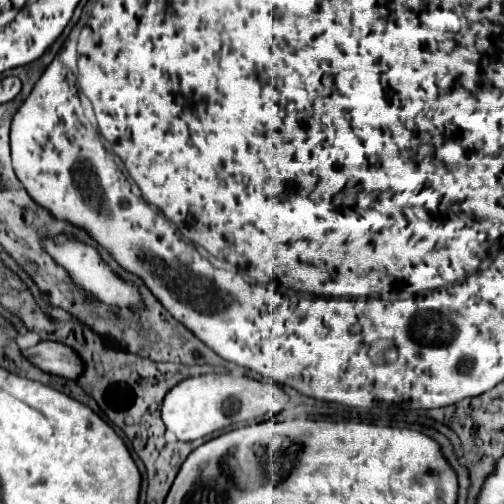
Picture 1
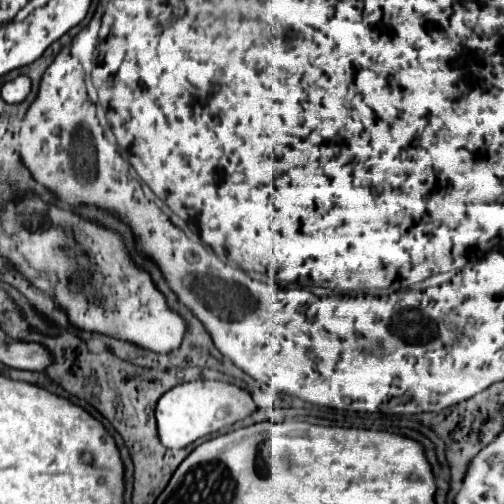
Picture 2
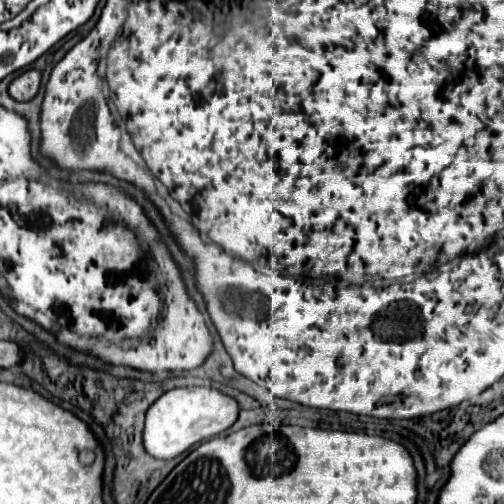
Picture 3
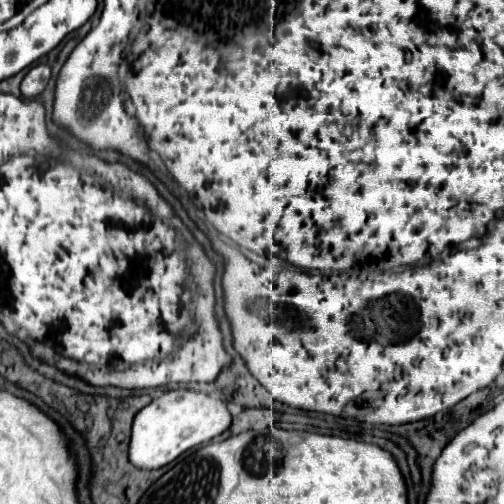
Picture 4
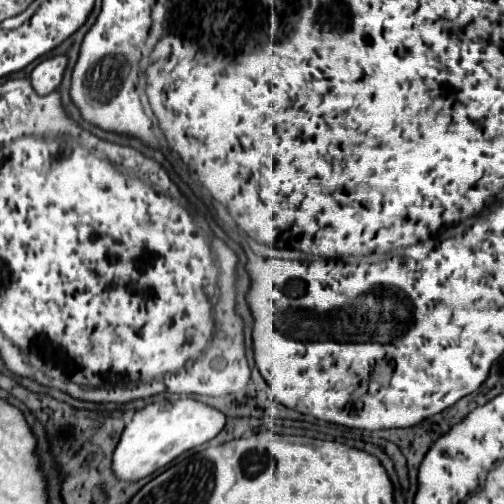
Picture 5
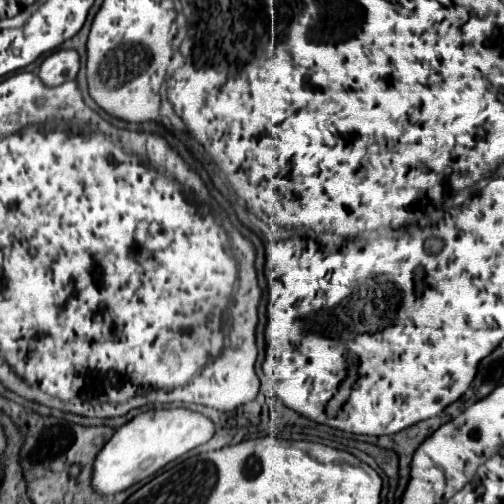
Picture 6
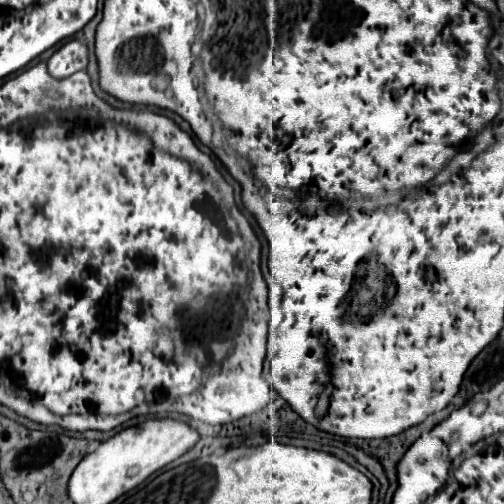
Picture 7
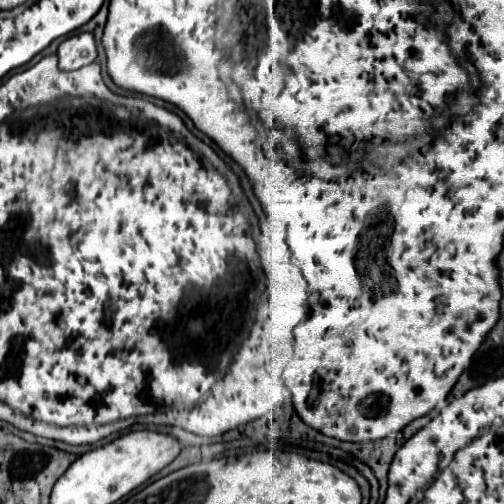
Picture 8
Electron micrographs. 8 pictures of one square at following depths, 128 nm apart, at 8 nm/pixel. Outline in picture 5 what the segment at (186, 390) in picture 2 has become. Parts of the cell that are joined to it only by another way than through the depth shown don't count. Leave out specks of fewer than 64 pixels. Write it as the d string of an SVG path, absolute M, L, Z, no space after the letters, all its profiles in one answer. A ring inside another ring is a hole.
M188 396L178 398L172 404L148 404L142 410L136 410L132 422L124 428L114 452L112 468L116 476L120 476L120 480L140 480L144 476L150 476L158 468L164 468L182 452L212 440L224 428L224 424L226 416L220 410Z

